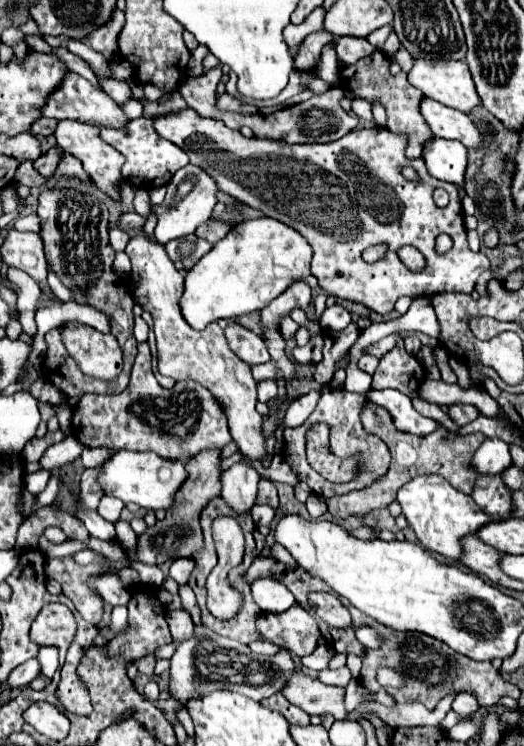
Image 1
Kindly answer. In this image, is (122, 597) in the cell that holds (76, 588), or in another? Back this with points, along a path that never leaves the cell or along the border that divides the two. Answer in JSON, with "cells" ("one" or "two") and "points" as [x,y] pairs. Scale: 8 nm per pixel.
{"cells":"two","points":[[104,603],[103,599],[98,597],[98,594],[87,586],[86,581],[92,575],[99,575],[108,571]]}

